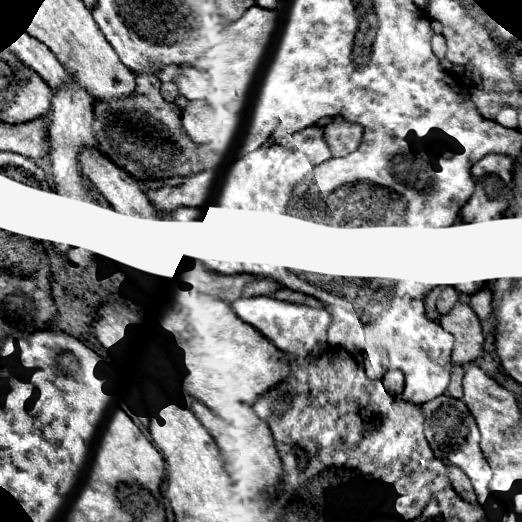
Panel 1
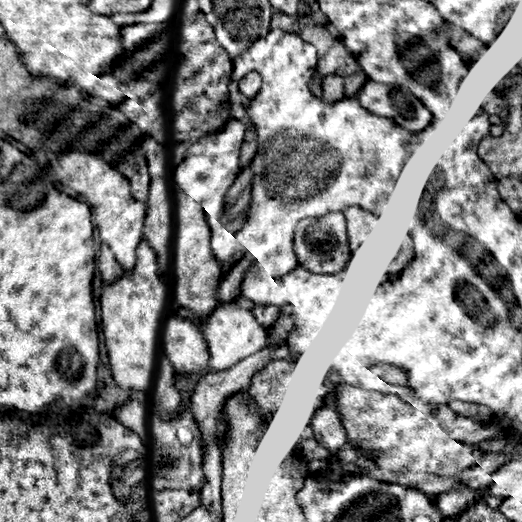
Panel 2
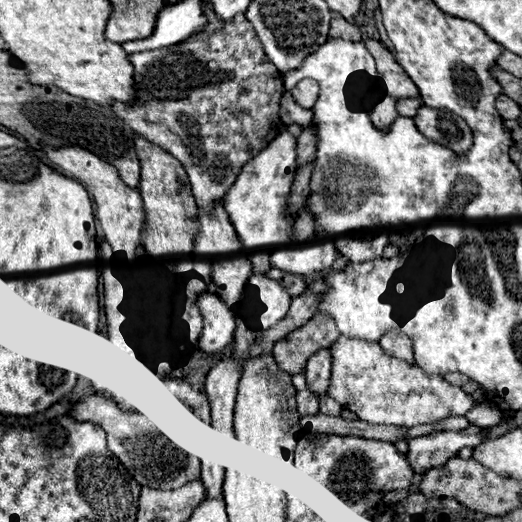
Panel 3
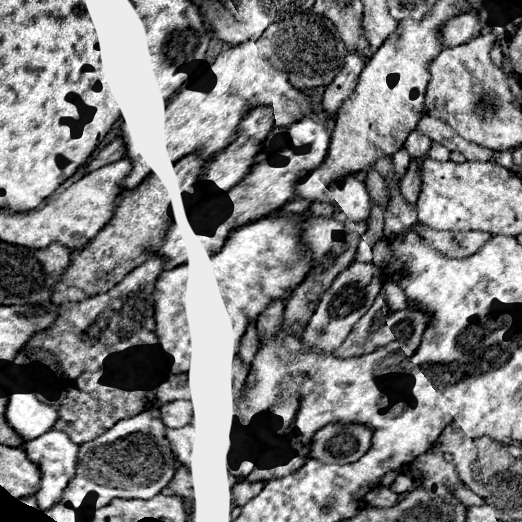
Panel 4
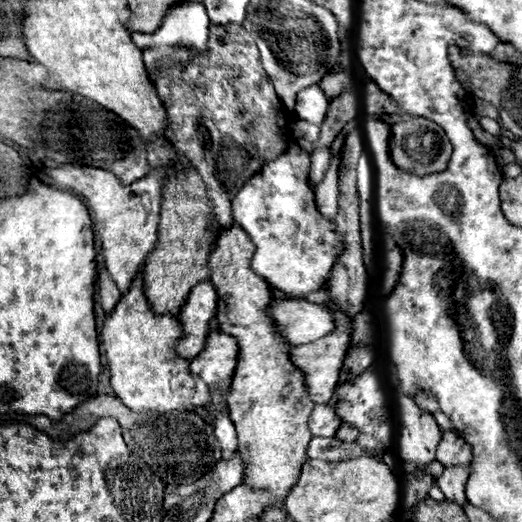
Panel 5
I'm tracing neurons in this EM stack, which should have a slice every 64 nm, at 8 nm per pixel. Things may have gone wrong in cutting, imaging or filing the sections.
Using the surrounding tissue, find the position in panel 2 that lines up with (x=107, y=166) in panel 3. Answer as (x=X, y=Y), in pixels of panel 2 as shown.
(x=117, y=181)

